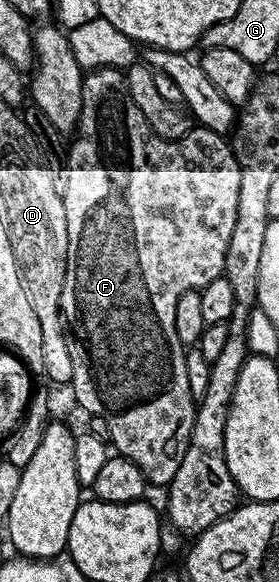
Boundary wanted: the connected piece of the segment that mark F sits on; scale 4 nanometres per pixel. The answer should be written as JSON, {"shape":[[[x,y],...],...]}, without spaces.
{"shape":[[[98,68],[85,75],[80,123],[76,125],[72,138],[66,152],[68,177],[62,180],[68,257],[66,258],[66,282],[62,282],[60,299],[60,315],[63,327],[66,329],[70,362],[74,362],[70,391],[76,395],[77,402],[88,411],[89,417],[100,416],[106,422],[106,426],[110,426],[108,440],[111,447],[119,455],[134,462],[134,466],[142,470],[145,481],[149,485],[167,486],[174,478],[174,474],[178,474],[178,466],[182,466],[182,458],[186,454],[190,434],[194,430],[198,403],[197,397],[193,396],[190,390],[190,381],[186,378],[186,346],[178,338],[178,330],[174,330],[174,306],[178,306],[178,298],[182,298],[184,292],[205,288],[210,282],[224,275],[230,236],[234,234],[234,224],[238,222],[238,194],[242,187],[242,170],[236,160],[233,145],[229,141],[227,144],[224,141],[227,139],[219,132],[211,132],[209,128],[196,126],[177,140],[167,140],[159,136],[148,125],[146,118],[142,118],[142,110],[134,106],[128,93],[125,73],[118,68]]]}

